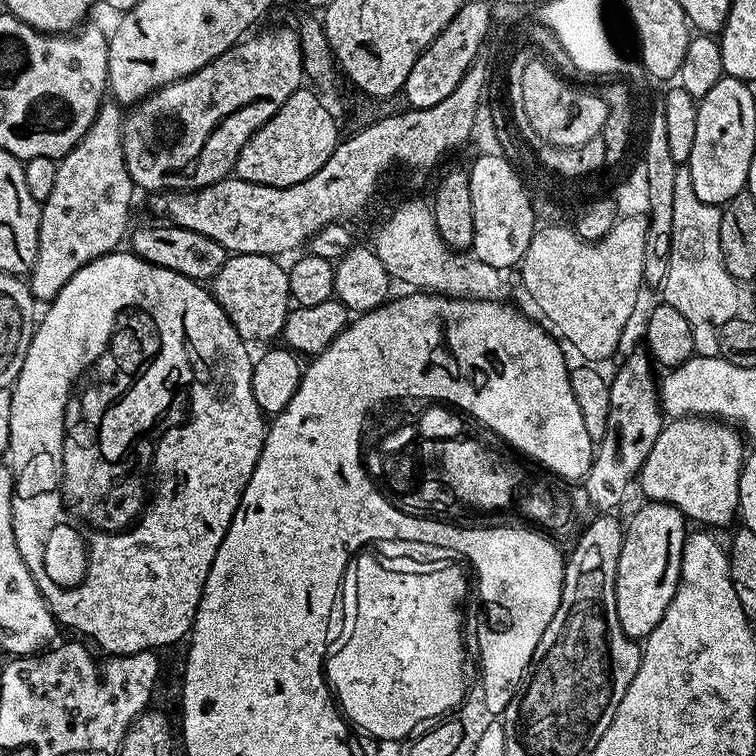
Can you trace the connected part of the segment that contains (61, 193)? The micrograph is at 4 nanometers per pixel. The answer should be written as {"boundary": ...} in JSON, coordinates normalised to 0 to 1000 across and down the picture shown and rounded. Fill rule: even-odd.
{"boundary":[[[147,130],[139,131],[119,172],[78,213],[77,241],[71,241],[66,262],[56,267],[50,341],[40,361],[40,380],[49,398],[69,398],[108,352],[160,327],[159,316],[164,306],[165,312],[171,306],[169,279],[177,255],[161,198],[163,176],[160,139]]]}

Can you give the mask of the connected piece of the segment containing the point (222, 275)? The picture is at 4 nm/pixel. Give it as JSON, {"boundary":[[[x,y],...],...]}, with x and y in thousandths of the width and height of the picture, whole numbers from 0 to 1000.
{"boundary":[[[311,336],[303,337],[300,347],[294,352],[294,357],[288,357],[288,362],[282,365],[278,372],[278,385],[282,392],[286,393],[287,399],[294,405],[296,417],[304,421],[304,426],[310,431],[310,437],[315,437],[315,442],[323,448],[329,456],[337,458],[337,455],[353,456],[356,452],[353,450],[360,450],[372,443],[376,437],[376,427],[381,419],[384,411],[384,398],[386,397],[386,390],[384,389],[384,373],[381,372],[381,354],[377,351],[370,351],[372,345],[369,343],[361,341],[358,339],[348,339],[347,336],[320,336],[313,339]]]}

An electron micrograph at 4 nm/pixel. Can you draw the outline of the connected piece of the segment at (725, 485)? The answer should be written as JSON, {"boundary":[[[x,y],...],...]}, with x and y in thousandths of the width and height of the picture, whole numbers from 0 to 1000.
{"boundary":[[[902,550],[898,553],[889,553],[880,560],[878,565],[873,567],[870,579],[865,585],[864,593],[860,594],[860,601],[854,606],[854,611],[847,618],[847,627],[844,631],[844,646],[853,651],[856,660],[862,664],[872,664],[876,667],[889,667],[898,677],[905,679],[911,689],[922,688],[922,694],[942,696],[937,693],[963,693],[970,687],[975,687],[979,676],[979,628],[984,620],[984,611],[987,607],[987,586],[985,578],[970,562],[962,558],[954,558],[946,553],[933,553],[930,550]]]}

